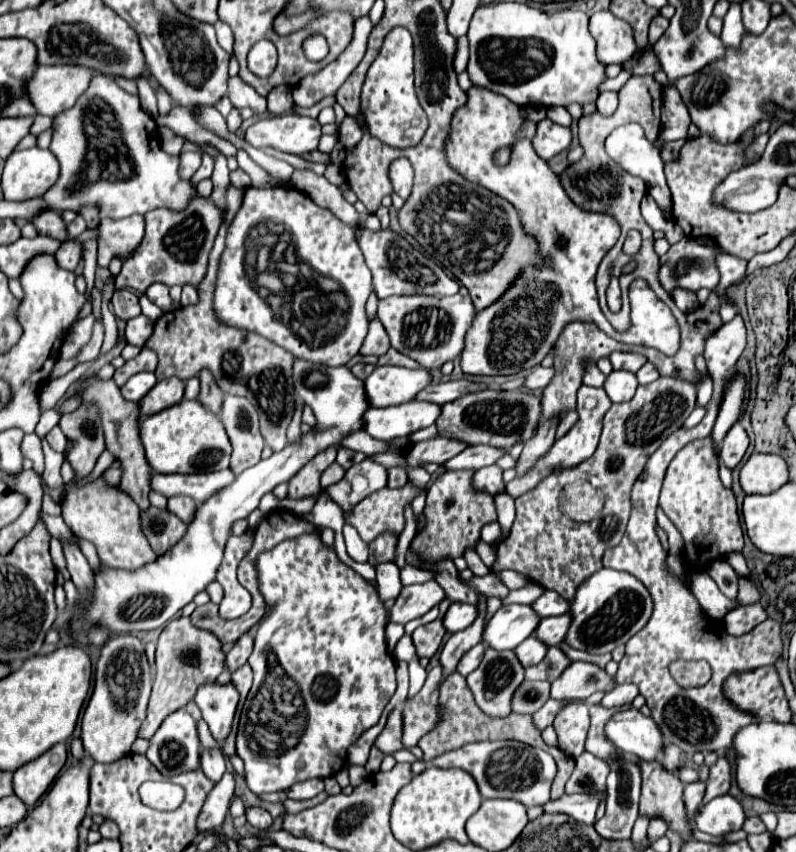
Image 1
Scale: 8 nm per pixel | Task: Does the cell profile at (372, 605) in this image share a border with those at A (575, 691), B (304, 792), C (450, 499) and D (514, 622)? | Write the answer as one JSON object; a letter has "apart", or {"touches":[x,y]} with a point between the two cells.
{"A":"apart","B":{"touches":[303,781]},"C":"apart","D":"apart"}

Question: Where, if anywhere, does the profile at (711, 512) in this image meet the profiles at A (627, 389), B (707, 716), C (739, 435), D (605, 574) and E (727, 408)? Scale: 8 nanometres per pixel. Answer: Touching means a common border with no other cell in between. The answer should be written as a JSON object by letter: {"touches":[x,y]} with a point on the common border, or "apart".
{"A":"apart","B":{"touches":[670,462]},"C":{"touches":[717,457]},"D":"apart","E":{"touches":[713,442]}}

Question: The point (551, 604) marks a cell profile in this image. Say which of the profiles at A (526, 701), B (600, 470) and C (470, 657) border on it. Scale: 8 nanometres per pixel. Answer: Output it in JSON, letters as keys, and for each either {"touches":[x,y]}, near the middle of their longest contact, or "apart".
{"A":"apart","B":{"touches":[557,592]},"C":"apart"}

